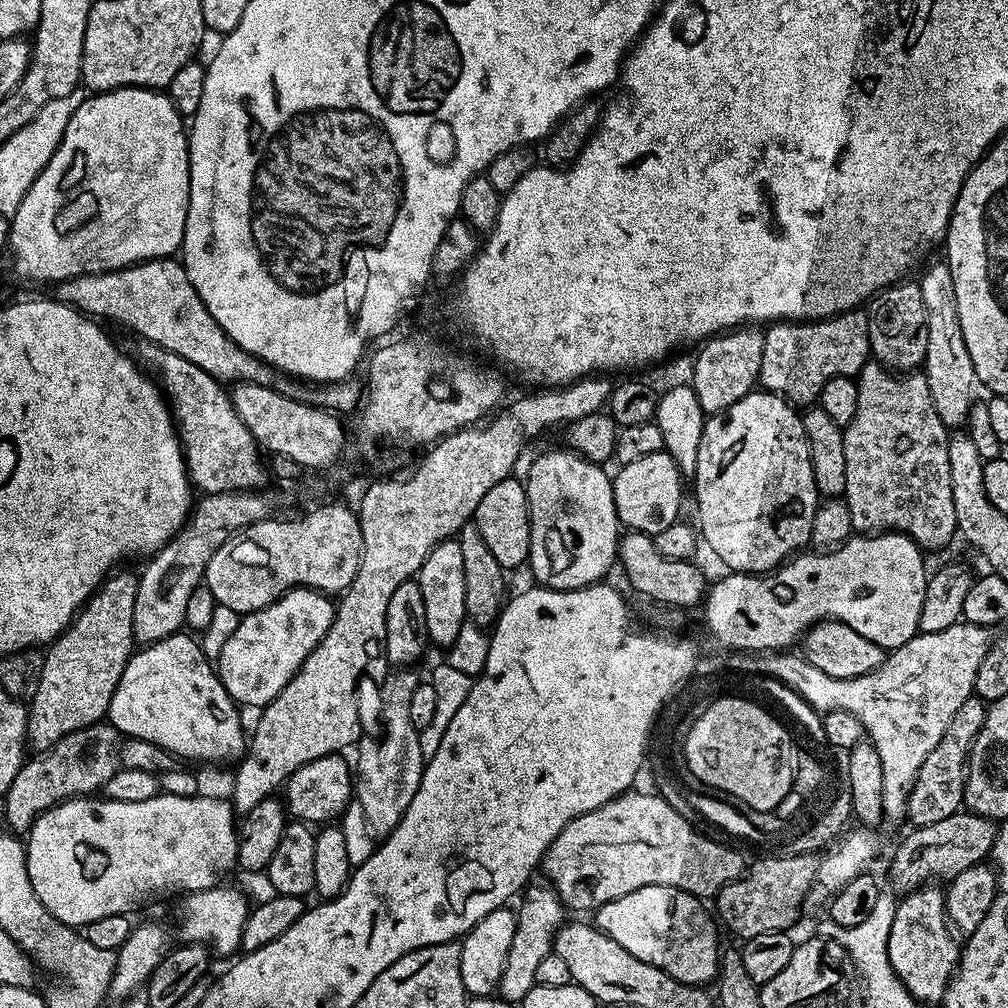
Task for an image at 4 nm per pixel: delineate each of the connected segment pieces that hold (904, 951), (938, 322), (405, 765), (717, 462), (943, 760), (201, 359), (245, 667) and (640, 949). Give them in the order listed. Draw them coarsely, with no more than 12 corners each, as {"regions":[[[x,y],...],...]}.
{"regions":[[[944,892],[897,903],[888,957],[924,1006],[943,1001],[962,951]],[[947,263],[918,283],[930,333],[922,371],[945,428],[968,421],[978,381]],[[422,676],[379,681],[384,737],[361,739],[354,796],[389,836],[417,803],[426,757],[410,722]],[[753,390],[704,421],[699,535],[770,572],[811,541],[801,413]],[[973,695],[926,754],[908,795],[921,828],[961,811],[968,755],[984,725]],[[176,258],[55,285],[55,299],[113,320],[221,382],[275,386],[336,414],[356,378],[278,377],[214,322]],[[291,588],[214,660],[237,705],[263,709],[330,630],[336,604]],[[642,886],[594,923],[678,982],[720,971],[717,921],[680,888]]]}

